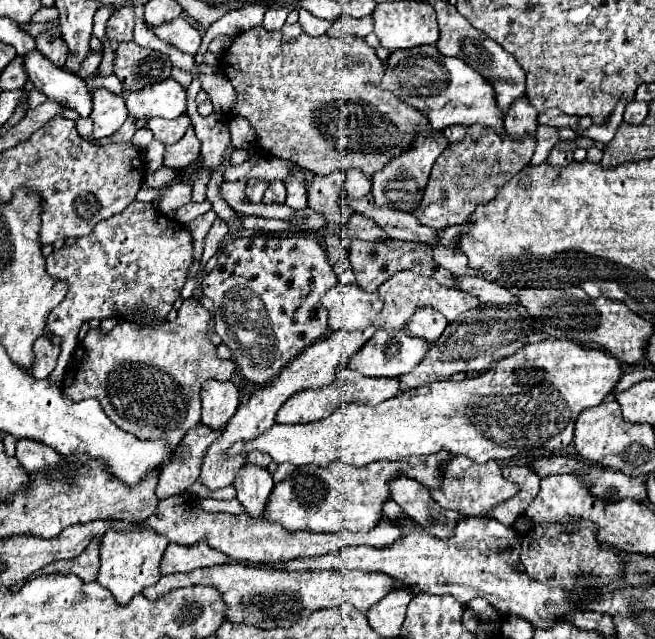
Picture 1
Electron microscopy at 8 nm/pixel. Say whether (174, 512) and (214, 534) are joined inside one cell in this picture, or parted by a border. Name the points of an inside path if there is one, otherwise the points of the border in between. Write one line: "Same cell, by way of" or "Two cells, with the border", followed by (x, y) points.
Same cell, by way of (193, 528)

